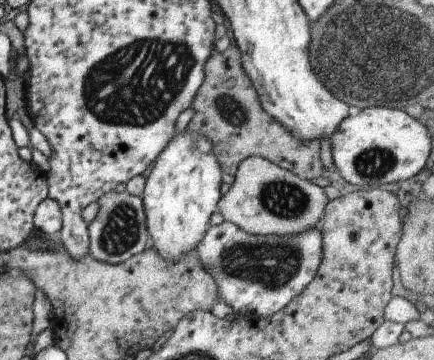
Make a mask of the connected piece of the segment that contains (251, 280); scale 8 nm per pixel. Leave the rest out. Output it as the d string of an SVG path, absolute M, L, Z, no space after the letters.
M223 220L219 225L209 226L195 247L197 259L207 269L217 288L217 301L229 305L233 313L244 313L246 317L269 317L285 307L293 297L299 295L317 273L321 261L321 233L318 227L303 229L295 235L250 235L233 223Z

